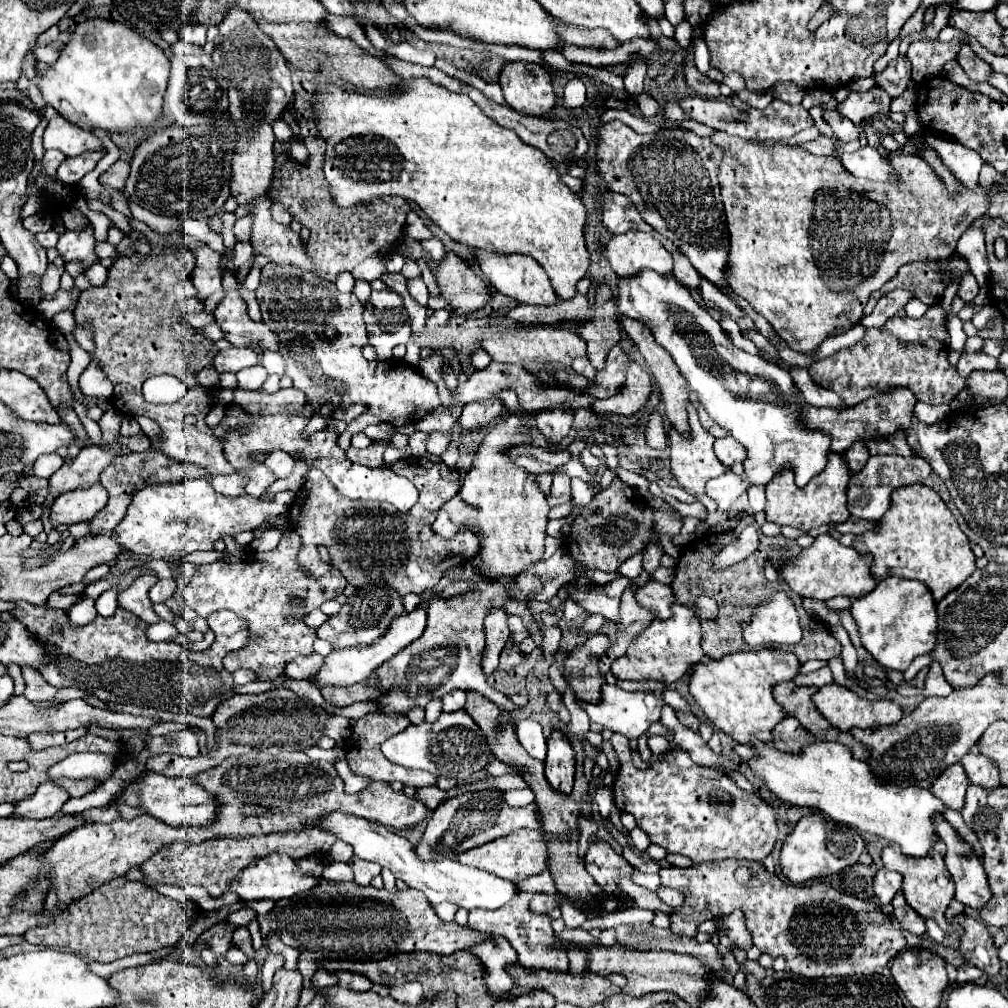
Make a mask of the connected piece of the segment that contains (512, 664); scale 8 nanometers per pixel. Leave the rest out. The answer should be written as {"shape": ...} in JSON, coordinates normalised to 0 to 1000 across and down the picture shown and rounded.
{"shape":[[[502,635],[500,639],[500,645],[496,649],[496,657],[494,657],[494,665],[496,667],[506,667],[510,665],[516,657],[520,655],[520,647],[516,645],[516,639],[512,639],[510,635]]]}

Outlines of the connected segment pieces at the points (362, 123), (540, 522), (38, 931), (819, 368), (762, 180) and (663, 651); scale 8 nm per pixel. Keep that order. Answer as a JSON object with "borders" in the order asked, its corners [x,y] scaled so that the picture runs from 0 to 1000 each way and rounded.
{"borders":[[[[407,77],[399,79],[399,85],[395,87],[393,93],[387,95],[377,95],[377,93],[353,93],[347,89],[341,89],[331,83],[321,83],[315,87],[315,103],[317,103],[317,113],[315,113],[315,129],[317,135],[323,139],[323,161],[321,161],[321,173],[323,179],[327,181],[329,194],[335,204],[339,206],[353,206],[357,202],[365,202],[371,194],[399,194],[403,198],[413,200],[448,238],[458,240],[468,246],[478,246],[484,250],[498,250],[498,252],[524,252],[528,254],[534,262],[540,264],[544,270],[548,284],[556,296],[569,296],[571,294],[571,282],[577,278],[583,270],[585,264],[585,250],[581,248],[581,238],[579,238],[579,222],[581,222],[581,206],[575,198],[573,192],[569,192],[556,177],[556,171],[550,167],[550,163],[530,145],[520,143],[510,129],[504,129],[496,123],[492,123],[488,117],[484,117],[464,95],[452,93],[442,89],[440,85],[435,85],[427,81],[427,77]]],[[[516,411],[494,419],[480,433],[472,452],[468,454],[466,466],[460,470],[454,490],[438,502],[431,518],[431,528],[440,534],[448,534],[456,522],[478,524],[480,536],[476,540],[476,550],[482,563],[482,575],[488,575],[488,571],[514,571],[540,550],[546,502],[534,482],[534,470],[514,462],[504,450],[506,446],[522,450],[526,433],[528,425],[524,425]]],[[[115,871],[91,887],[83,889],[79,895],[69,897],[63,905],[57,905],[57,890],[50,885],[45,890],[45,903],[50,909],[46,921],[33,921],[24,927],[30,937],[54,937],[56,940],[81,946],[95,954],[113,954],[117,950],[129,948],[133,944],[151,944],[163,938],[175,937],[190,915],[190,903],[181,903],[183,899],[175,893],[165,891],[153,881],[131,875],[125,871]]],[[[861,325],[859,333],[845,345],[837,345],[821,355],[804,361],[806,377],[821,387],[827,387],[837,403],[845,405],[853,397],[881,389],[885,383],[901,383],[911,399],[925,403],[942,401],[956,385],[958,377],[940,359],[940,343],[927,335],[919,339],[895,339],[893,335],[877,329],[875,325]]],[[[710,131],[706,135],[706,141],[718,145],[718,159],[714,163],[714,187],[716,187],[716,200],[720,204],[720,224],[724,230],[724,248],[722,248],[722,268],[720,268],[720,282],[738,298],[744,300],[744,304],[756,312],[766,325],[780,337],[780,341],[796,351],[808,351],[813,343],[813,339],[817,339],[819,335],[839,329],[843,325],[847,325],[851,321],[851,317],[855,315],[855,308],[861,300],[863,290],[873,288],[889,270],[893,264],[901,262],[901,260],[911,260],[911,258],[925,258],[925,256],[933,256],[938,258],[946,248],[948,248],[948,240],[952,236],[952,232],[964,222],[964,218],[972,216],[978,206],[980,206],[980,198],[978,198],[978,190],[974,188],[974,185],[970,185],[968,190],[960,188],[958,185],[954,185],[954,190],[948,198],[944,198],[938,190],[938,183],[933,175],[929,175],[923,165],[919,163],[917,157],[913,157],[909,151],[905,153],[897,153],[895,149],[891,151],[883,151],[883,161],[885,165],[891,169],[891,181],[879,181],[879,183],[871,183],[871,181],[863,181],[863,179],[853,179],[847,177],[845,173],[841,173],[835,163],[833,157],[827,155],[808,155],[796,147],[786,147],[786,145],[756,145],[752,141],[746,139],[736,139],[730,135],[722,135],[720,131]]],[[[669,599],[667,613],[649,615],[639,629],[627,637],[623,647],[607,657],[607,669],[613,675],[653,675],[657,679],[667,679],[696,655],[698,647],[694,643],[694,633],[694,615],[688,611],[687,603]]]]}

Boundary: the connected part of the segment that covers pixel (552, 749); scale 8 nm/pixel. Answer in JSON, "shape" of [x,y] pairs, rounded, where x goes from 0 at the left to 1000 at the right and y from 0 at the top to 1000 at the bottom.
{"shape":[[[550,724],[544,732],[544,752],[542,752],[542,772],[550,784],[560,788],[567,786],[571,764],[571,750],[565,734],[556,724]]]}

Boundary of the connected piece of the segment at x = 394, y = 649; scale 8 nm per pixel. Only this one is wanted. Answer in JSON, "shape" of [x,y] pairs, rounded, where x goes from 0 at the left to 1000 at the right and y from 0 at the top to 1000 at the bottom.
{"shape":[[[413,603],[411,607],[399,609],[395,613],[391,613],[391,619],[387,619],[387,623],[383,625],[381,631],[377,631],[369,641],[365,643],[337,643],[337,645],[329,645],[323,653],[319,663],[306,671],[306,677],[312,683],[323,683],[323,681],[351,681],[361,677],[373,663],[377,663],[377,659],[381,659],[383,655],[387,655],[391,649],[395,649],[399,643],[403,643],[405,639],[409,639],[413,633],[419,631],[423,621],[423,605],[421,603]]]}

